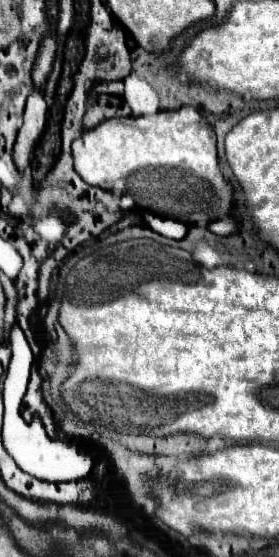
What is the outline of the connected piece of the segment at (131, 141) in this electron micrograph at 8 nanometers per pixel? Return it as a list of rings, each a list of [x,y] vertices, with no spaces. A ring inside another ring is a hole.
[[[180,106],[178,110],[160,110],[150,116],[128,116],[128,118],[112,118],[104,124],[86,130],[72,144],[74,154],[74,170],[82,176],[84,182],[92,186],[100,186],[112,190],[114,194],[134,194],[144,198],[144,210],[160,216],[180,220],[184,224],[210,224],[214,220],[236,218],[236,208],[240,202],[236,200],[236,190],[224,178],[218,166],[218,150],[216,150],[216,134],[208,120],[192,106]]]

